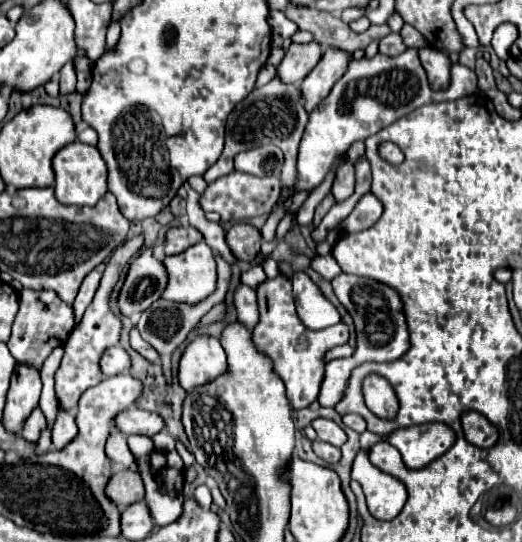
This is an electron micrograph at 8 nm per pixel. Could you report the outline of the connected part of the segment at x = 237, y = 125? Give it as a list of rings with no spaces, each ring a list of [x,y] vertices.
[[[275,75],[267,85],[253,89],[239,105],[235,105],[235,109],[231,111],[231,115],[227,117],[227,135],[225,135],[225,149],[219,157],[219,161],[215,165],[211,165],[211,169],[207,169],[207,173],[203,175],[207,183],[215,181],[215,177],[227,175],[233,171],[233,157],[241,151],[249,151],[253,147],[259,145],[277,145],[283,155],[285,155],[285,167],[283,167],[283,177],[281,181],[285,183],[285,189],[281,191],[281,199],[279,205],[283,209],[287,209],[291,205],[291,197],[293,197],[293,189],[291,185],[295,185],[295,157],[297,157],[297,147],[303,135],[303,129],[307,125],[307,111],[305,111],[305,103],[303,103],[303,95],[299,85],[289,85],[283,83],[279,79],[279,75]]]

